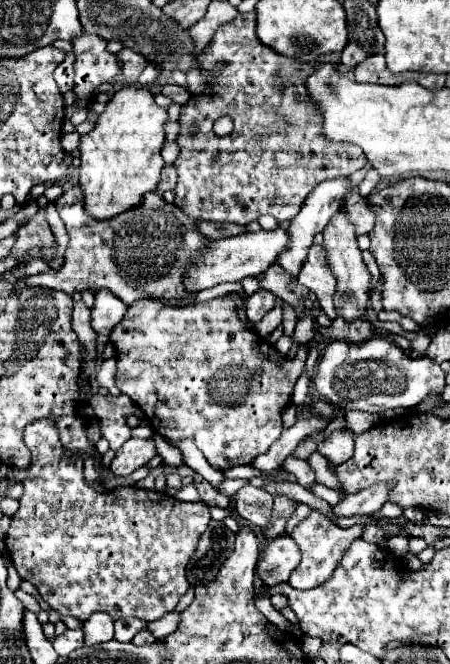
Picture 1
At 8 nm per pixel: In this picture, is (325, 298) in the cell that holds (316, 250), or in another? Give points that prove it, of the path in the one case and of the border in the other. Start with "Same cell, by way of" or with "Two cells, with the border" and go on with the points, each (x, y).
Same cell, by way of (318, 274)

